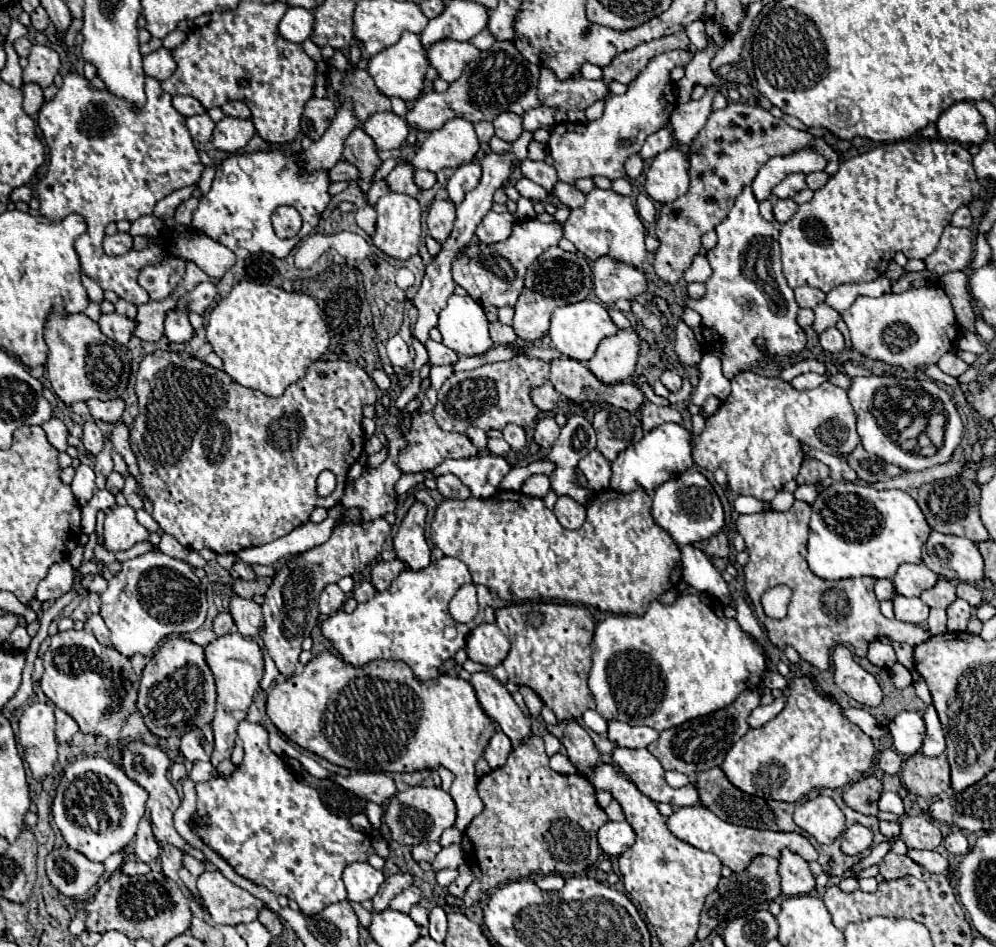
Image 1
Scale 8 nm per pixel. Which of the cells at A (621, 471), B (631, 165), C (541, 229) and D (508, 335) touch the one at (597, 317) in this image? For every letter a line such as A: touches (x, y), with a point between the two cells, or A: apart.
A: apart
B: apart
C: apart
D: apart

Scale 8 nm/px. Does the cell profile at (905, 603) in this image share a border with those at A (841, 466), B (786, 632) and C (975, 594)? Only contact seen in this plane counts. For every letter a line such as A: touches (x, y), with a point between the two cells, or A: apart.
A: apart
B: touches (908, 622)
C: apart

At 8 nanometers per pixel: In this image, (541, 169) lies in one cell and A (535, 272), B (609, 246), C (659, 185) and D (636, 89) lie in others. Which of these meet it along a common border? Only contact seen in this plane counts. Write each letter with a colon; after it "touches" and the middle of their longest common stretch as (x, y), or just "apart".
A: apart
B: apart
C: apart
D: touches (555, 172)

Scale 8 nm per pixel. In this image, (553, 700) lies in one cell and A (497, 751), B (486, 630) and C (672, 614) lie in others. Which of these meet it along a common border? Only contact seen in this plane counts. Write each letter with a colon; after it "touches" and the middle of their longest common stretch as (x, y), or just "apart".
A: apart
B: touches (509, 642)
C: touches (591, 667)

